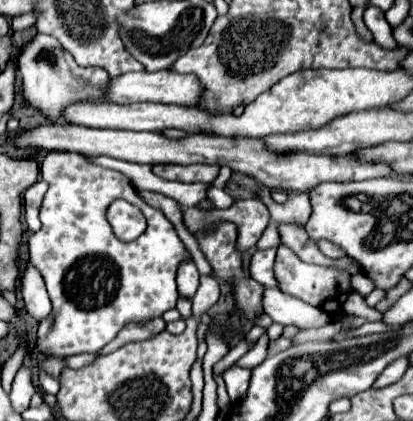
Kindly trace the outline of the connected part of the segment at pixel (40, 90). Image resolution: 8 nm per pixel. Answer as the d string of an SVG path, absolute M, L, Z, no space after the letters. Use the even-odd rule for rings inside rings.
M38 33L34 39L30 39L20 57L18 57L18 71L24 81L24 97L26 101L40 109L50 121L58 119L60 111L76 101L102 101L102 89L108 83L108 71L100 67L80 67L76 61L72 61L72 55L50 35Z

